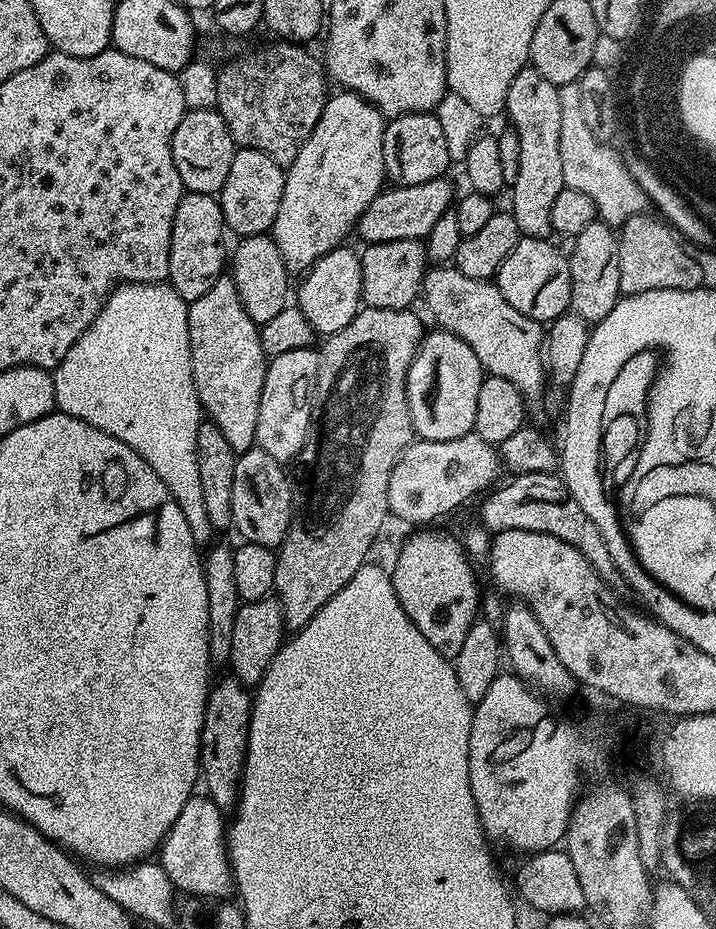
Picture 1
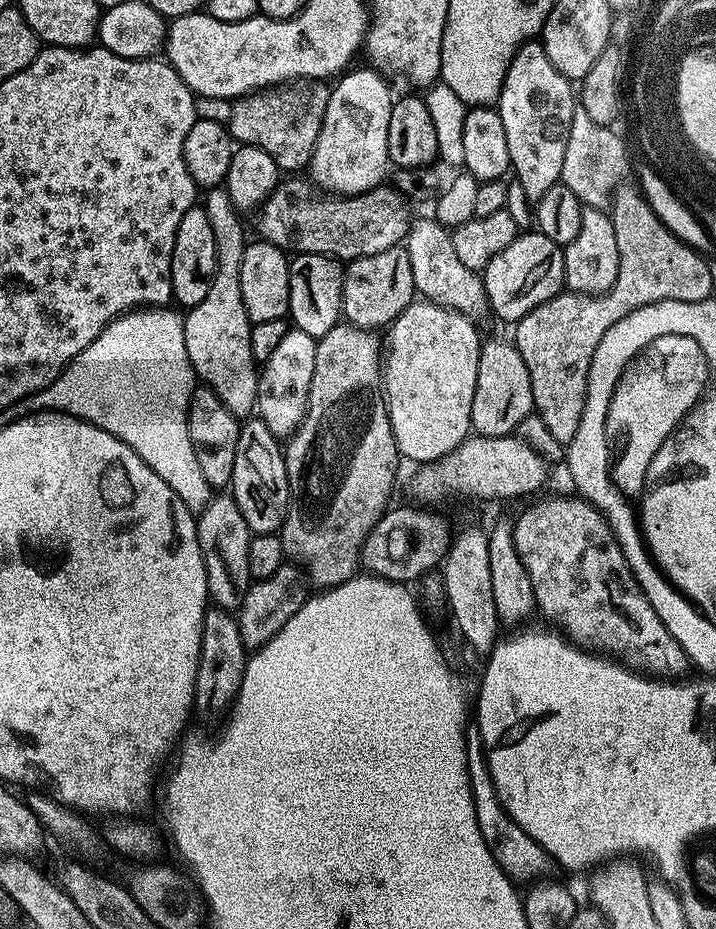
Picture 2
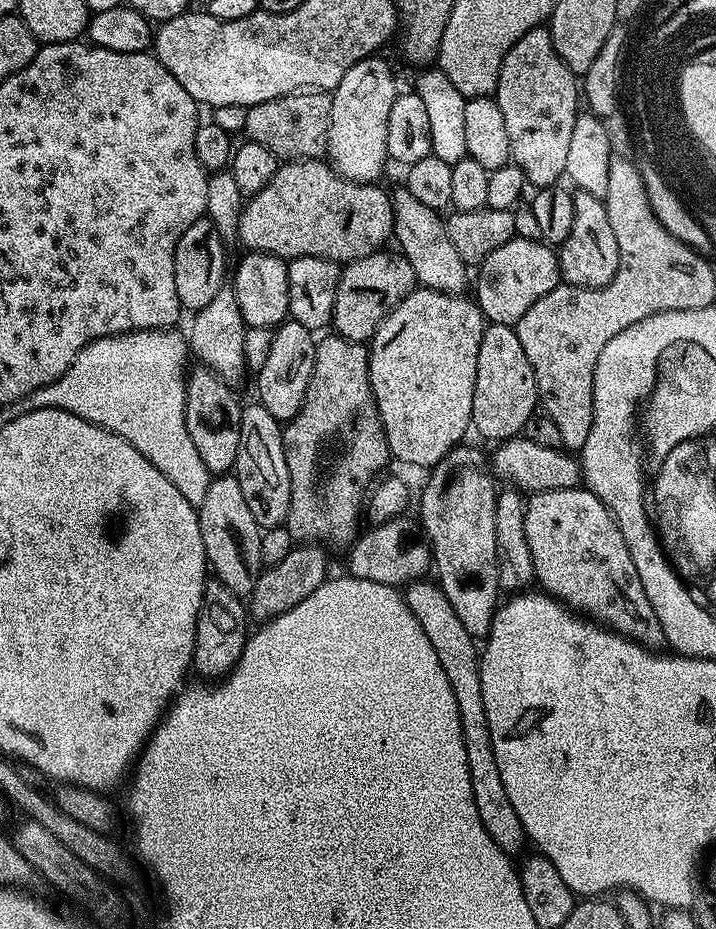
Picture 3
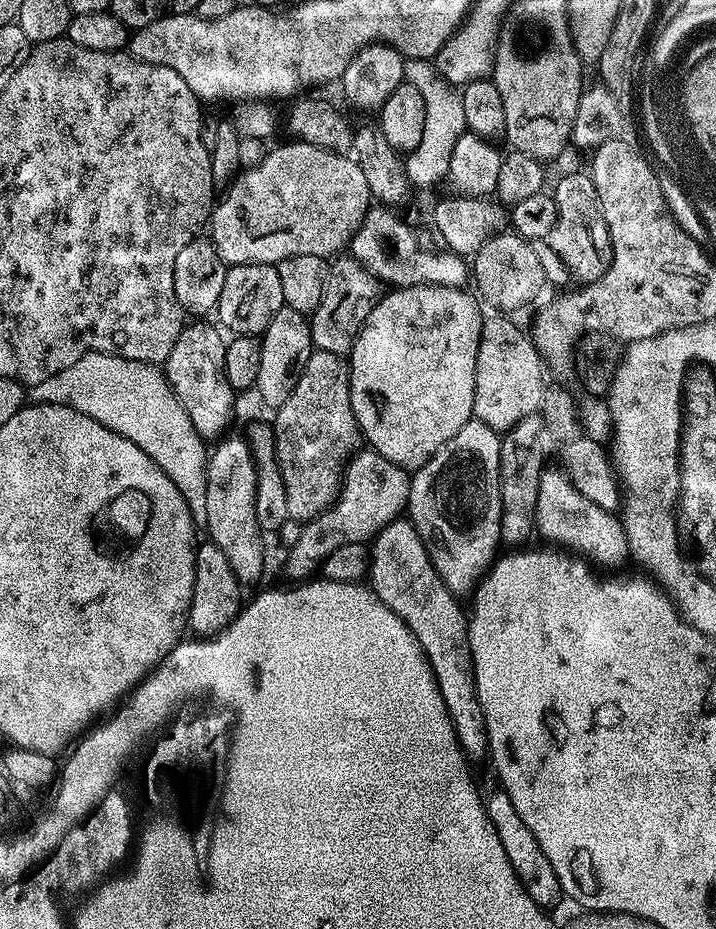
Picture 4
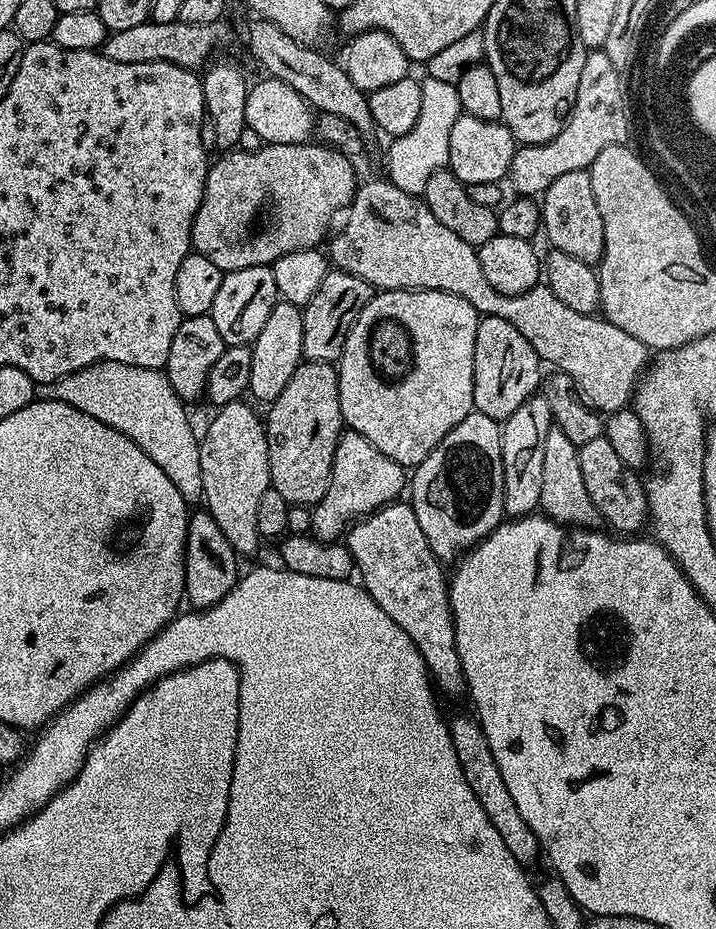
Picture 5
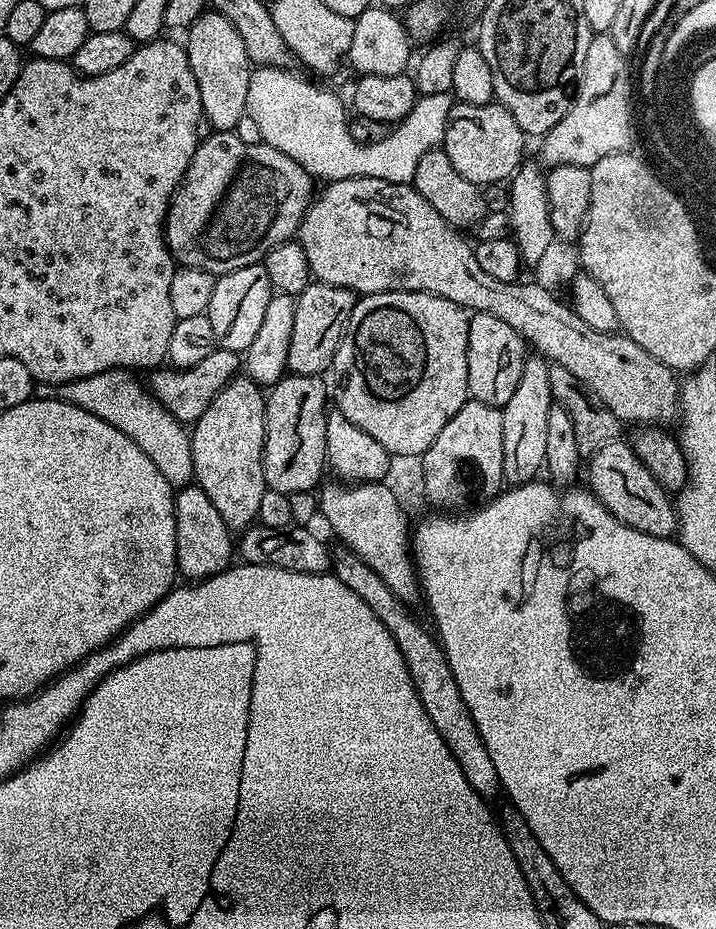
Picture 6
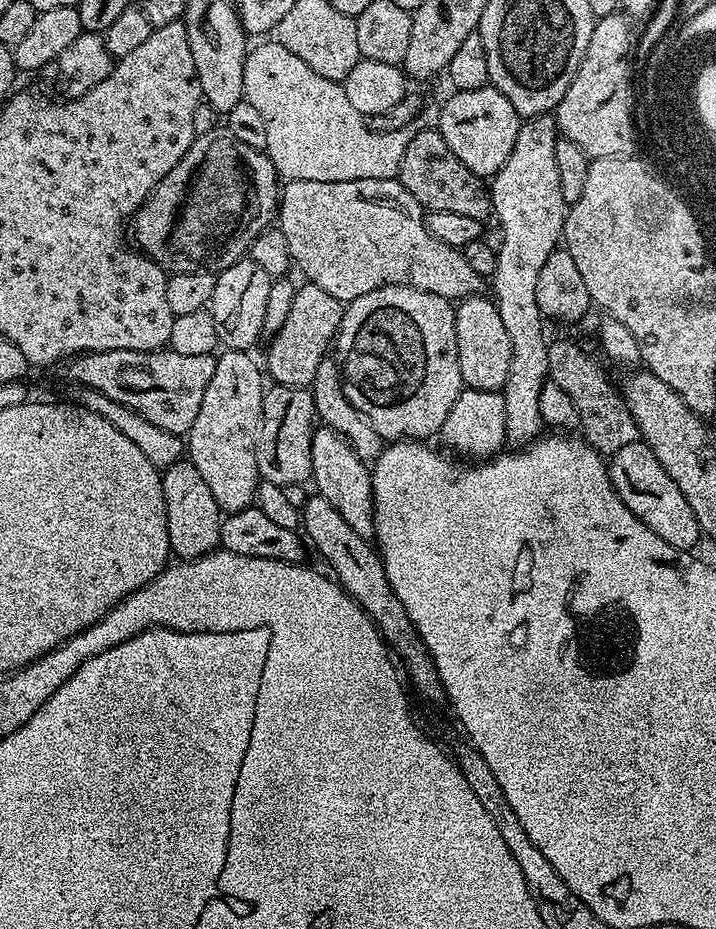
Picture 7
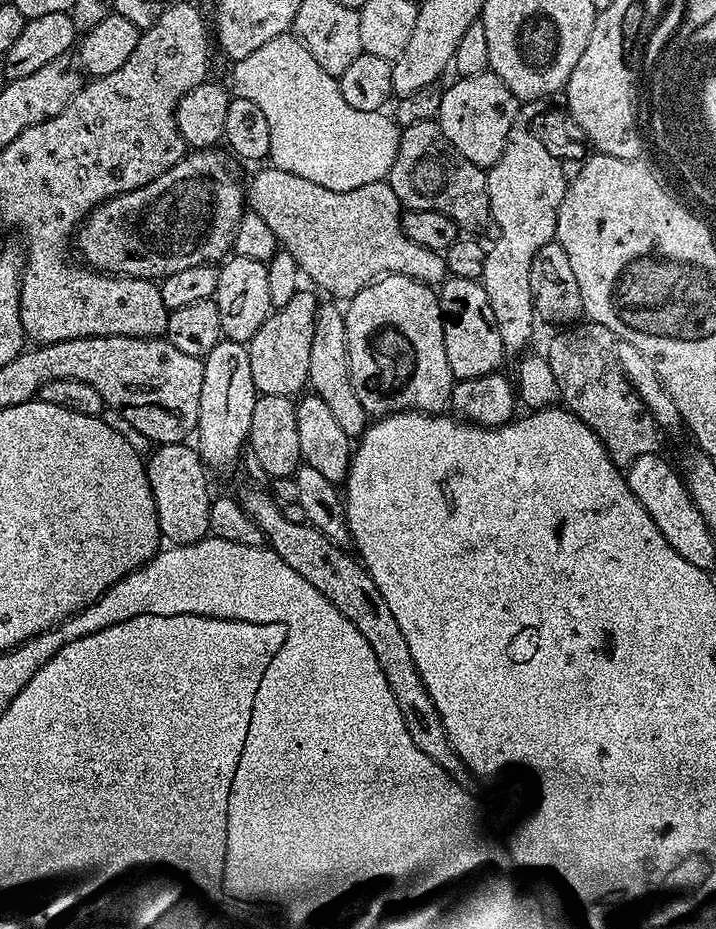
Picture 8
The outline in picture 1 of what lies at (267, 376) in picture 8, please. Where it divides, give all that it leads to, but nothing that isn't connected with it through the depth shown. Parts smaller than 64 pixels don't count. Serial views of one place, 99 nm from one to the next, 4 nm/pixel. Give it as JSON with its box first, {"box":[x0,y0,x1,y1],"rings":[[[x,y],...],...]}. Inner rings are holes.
{"box":[360,240,429,310],"rings":[[[398,240],[367,245],[360,252],[362,300],[367,307],[382,310],[412,308],[421,295],[424,273],[429,267],[427,247],[419,240]]]}

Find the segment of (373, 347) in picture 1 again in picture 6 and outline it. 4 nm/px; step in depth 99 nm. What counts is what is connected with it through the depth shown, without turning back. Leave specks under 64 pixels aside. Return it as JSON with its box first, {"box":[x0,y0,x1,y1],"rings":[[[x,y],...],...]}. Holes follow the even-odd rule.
{"box":[262,374,330,496],"rings":[[[285,374],[277,384],[267,389],[262,470],[265,485],[273,492],[289,496],[295,492],[313,491],[321,483],[320,475],[326,472],[330,388],[322,381],[320,376]]]}

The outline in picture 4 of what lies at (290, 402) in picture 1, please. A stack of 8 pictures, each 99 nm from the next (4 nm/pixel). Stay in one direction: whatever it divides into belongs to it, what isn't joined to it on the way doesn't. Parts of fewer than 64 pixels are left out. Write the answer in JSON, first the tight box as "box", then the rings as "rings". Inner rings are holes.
{"box":[255,306,314,410],"rings":[[[287,306],[280,308],[278,314],[270,318],[259,341],[262,350],[262,366],[258,366],[255,391],[260,392],[261,398],[269,404],[269,409],[275,410],[282,406],[282,402],[286,402],[286,398],[290,398],[310,354],[314,351],[309,317]]]}

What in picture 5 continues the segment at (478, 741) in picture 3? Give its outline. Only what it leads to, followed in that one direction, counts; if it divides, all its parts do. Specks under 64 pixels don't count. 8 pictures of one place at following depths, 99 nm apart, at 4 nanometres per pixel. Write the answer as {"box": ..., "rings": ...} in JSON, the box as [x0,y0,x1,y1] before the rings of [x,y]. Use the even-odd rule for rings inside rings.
{"box":[346,503,466,697],"rings":[[[411,503],[386,504],[355,521],[346,533],[346,543],[358,576],[360,572],[359,583],[418,646],[433,685],[448,696],[463,697],[466,685],[448,597],[450,580],[446,572],[444,576],[445,565],[430,550]]]}

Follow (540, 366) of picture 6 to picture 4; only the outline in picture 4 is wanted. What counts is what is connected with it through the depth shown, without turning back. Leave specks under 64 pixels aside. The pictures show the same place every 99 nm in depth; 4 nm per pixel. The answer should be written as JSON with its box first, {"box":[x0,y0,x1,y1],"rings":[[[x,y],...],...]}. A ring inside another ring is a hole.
{"box":[500,415,545,546],"rings":[[[540,415],[522,418],[514,427],[503,433],[500,442],[500,497],[502,498],[502,518],[500,538],[505,545],[524,546],[536,532],[536,511],[538,510],[538,482],[540,473],[545,471],[544,423]]]}

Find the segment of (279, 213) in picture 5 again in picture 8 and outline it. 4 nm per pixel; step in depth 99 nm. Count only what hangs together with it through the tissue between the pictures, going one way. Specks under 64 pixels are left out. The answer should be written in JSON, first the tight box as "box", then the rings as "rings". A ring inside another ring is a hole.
{"box":[74,146,246,282],"rings":[[[213,146],[189,151],[170,170],[166,170],[166,174],[154,178],[154,182],[150,182],[138,190],[124,192],[121,196],[111,196],[111,198],[104,201],[103,204],[99,204],[93,212],[88,213],[88,215],[84,217],[83,224],[81,224],[74,233],[75,247],[76,244],[80,247],[81,254],[85,256],[83,259],[98,272],[114,276],[133,276],[139,280],[151,280],[153,282],[159,282],[170,274],[178,274],[178,270],[190,270],[190,266],[216,264],[217,262],[223,261],[225,257],[232,252],[232,239],[236,233],[236,227],[245,214],[246,192],[242,187],[242,180],[236,177],[236,172],[232,169],[231,162],[233,163],[233,161],[230,159],[229,153],[227,151],[224,151],[225,153],[219,152],[220,150],[219,147]]]}

